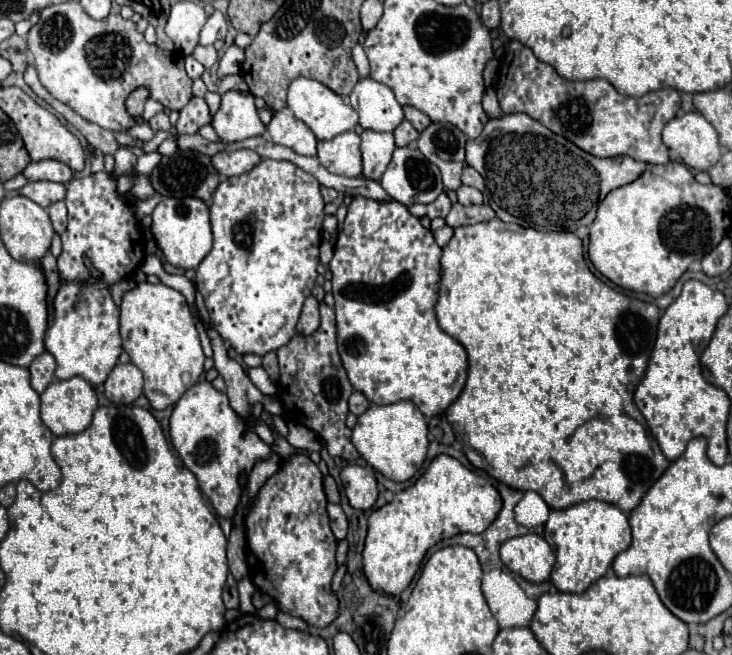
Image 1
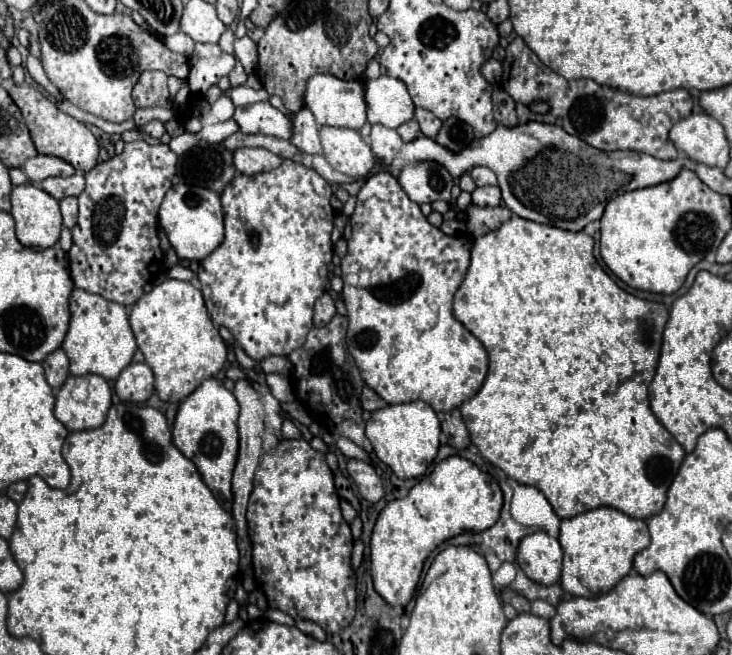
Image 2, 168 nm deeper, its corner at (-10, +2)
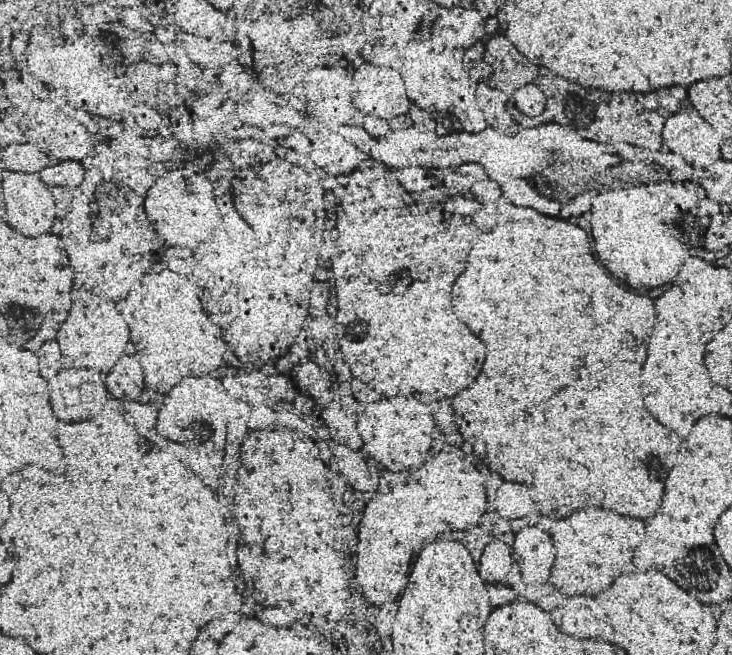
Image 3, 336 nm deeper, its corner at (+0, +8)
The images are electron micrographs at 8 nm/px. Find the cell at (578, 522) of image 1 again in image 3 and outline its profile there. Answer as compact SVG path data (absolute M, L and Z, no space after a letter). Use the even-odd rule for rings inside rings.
M580 508L568 518L556 520L550 528L550 536L556 548L554 568L548 580L562 596L596 596L616 576L632 568L632 548L644 534L644 520L616 516L606 508Z

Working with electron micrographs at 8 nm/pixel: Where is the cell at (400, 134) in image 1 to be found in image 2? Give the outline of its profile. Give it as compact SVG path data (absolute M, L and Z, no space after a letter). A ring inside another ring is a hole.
M410 120L410 122L406 122L406 124L402 124L402 126L398 128L398 134L400 134L400 138L402 138L404 142L412 142L412 140L418 138L422 132L420 132L418 122L416 122L416 120Z

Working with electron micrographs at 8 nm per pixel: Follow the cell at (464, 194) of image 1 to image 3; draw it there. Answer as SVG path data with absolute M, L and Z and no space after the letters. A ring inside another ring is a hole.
M486 178L486 180L480 180L480 182L474 182L472 184L472 192L478 200L494 200L496 196L500 196L500 188L494 180Z

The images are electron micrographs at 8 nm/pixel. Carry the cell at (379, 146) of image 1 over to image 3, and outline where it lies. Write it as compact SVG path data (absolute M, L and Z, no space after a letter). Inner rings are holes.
M364 114L364 118L362 118L362 126L364 126L370 134L374 134L374 136L380 136L380 134L384 134L384 132L388 130L386 120L376 118L376 116L372 116L372 114Z

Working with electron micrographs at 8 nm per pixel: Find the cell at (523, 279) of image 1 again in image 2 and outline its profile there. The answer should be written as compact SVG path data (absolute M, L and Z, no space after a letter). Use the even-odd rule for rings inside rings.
M516 214L510 220L506 220L498 230L492 230L490 234L472 240L470 266L464 276L464 282L454 294L454 316L484 344L488 352L488 374L478 394L466 400L460 406L460 412L470 432L470 438L478 446L482 456L494 466L502 468L506 476L510 476L512 480L538 488L548 498L558 518L572 518L576 514L582 514L598 506L612 506L632 518L646 520L662 510L668 486L674 480L686 454L682 446L674 440L674 436L658 422L658 418L652 414L648 404L648 384L652 382L654 370L658 366L662 330L666 326L668 310L664 304L646 302L622 290L602 270L602 266L598 266L592 250L594 250L594 240L586 232L568 232L556 226L536 224L518 218Z

